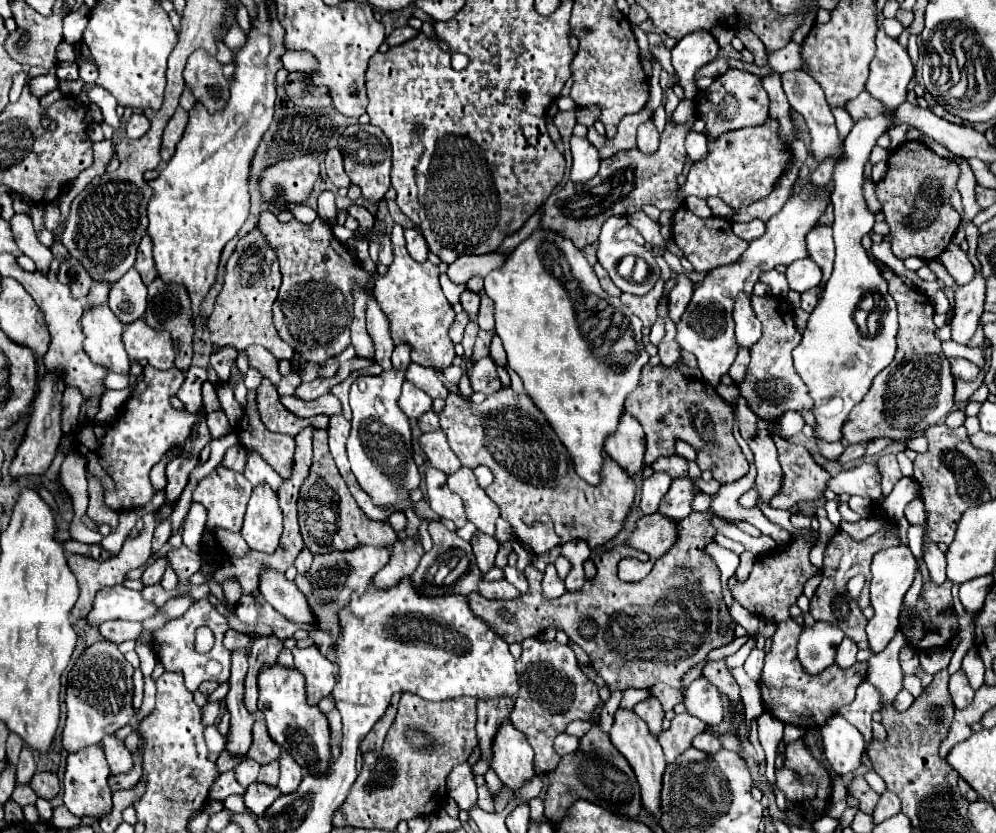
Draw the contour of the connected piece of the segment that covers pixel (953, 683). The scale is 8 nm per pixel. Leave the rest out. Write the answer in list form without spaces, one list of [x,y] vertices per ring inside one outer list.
[[[958,670],[950,676],[950,694],[952,694],[952,700],[958,710],[968,706],[974,700],[974,690],[962,670]]]

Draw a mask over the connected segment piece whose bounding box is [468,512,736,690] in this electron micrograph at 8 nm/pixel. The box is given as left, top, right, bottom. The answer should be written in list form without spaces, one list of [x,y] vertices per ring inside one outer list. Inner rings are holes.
[[[692,512],[690,516],[686,516],[686,520],[680,520],[678,522],[680,534],[678,534],[676,544],[654,562],[652,572],[640,582],[622,582],[618,578],[618,562],[626,556],[646,562],[646,560],[650,560],[650,556],[646,552],[638,552],[636,548],[630,548],[630,546],[616,546],[616,548],[594,558],[598,572],[596,572],[594,580],[590,580],[582,586],[582,592],[576,592],[576,594],[566,592],[558,600],[544,600],[542,588],[540,588],[542,574],[530,564],[524,570],[524,574],[530,582],[530,592],[520,596],[522,600],[486,600],[480,594],[470,594],[468,596],[470,608],[476,616],[490,622],[490,626],[508,642],[514,642],[514,640],[522,642],[524,638],[538,636],[538,632],[548,626],[554,626],[556,630],[564,630],[570,640],[574,640],[578,646],[582,646],[588,652],[592,666],[596,668],[598,676],[602,676],[608,682],[610,690],[650,688],[658,682],[678,688],[678,678],[684,676],[692,666],[702,662],[710,650],[720,648],[736,638],[734,636],[734,628],[736,628],[734,618],[730,618],[730,624],[728,624],[730,636],[724,638],[722,632],[718,632],[720,624],[722,624],[722,618],[718,616],[718,604],[722,604],[722,582],[720,582],[718,566],[706,554],[706,546],[710,542],[714,542],[714,536],[716,536],[716,528],[710,522],[712,516],[718,516],[718,514],[716,512]],[[502,610],[508,610],[512,614],[512,620],[506,620],[502,616]],[[584,620],[594,620],[598,624],[598,632],[594,634],[594,638],[584,638],[580,634],[578,628]]]

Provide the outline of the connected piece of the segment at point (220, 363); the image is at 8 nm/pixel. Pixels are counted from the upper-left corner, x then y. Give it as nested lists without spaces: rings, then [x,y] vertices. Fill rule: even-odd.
[[[222,346],[216,352],[212,352],[210,366],[218,372],[220,380],[230,378],[230,370],[232,370],[232,364],[236,362],[236,356],[238,356],[238,350],[234,346]]]

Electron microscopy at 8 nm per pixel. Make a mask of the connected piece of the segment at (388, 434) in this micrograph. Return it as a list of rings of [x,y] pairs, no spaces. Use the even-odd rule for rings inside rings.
[[[398,344],[392,352],[392,364],[394,370],[390,372],[382,372],[374,378],[362,378],[358,376],[352,382],[350,388],[350,408],[352,408],[352,430],[346,442],[346,452],[348,452],[348,460],[352,466],[352,472],[360,484],[360,488],[372,498],[374,506],[388,510],[394,508],[394,498],[396,504],[400,500],[408,500],[410,492],[416,490],[420,486],[422,474],[418,472],[418,468],[404,468],[398,484],[394,484],[394,470],[398,472],[398,464],[408,456],[408,460],[404,460],[404,464],[408,464],[412,460],[412,430],[410,430],[410,422],[408,416],[398,408],[398,396],[400,396],[400,388],[404,382],[404,374],[406,368],[410,364],[410,348],[406,344]],[[396,436],[402,436],[404,446],[400,448],[400,444],[396,444]]]

